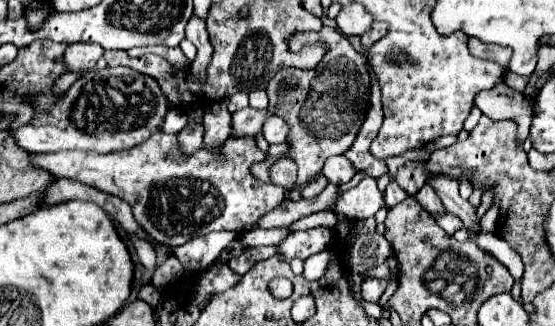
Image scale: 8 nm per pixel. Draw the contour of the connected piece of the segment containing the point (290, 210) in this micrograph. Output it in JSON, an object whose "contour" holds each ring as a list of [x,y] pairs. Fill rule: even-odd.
{"contour":[[[329,184],[313,200],[297,200],[297,202],[293,202],[293,200],[285,198],[277,208],[273,208],[265,216],[261,216],[257,226],[259,228],[287,228],[289,224],[293,224],[295,220],[299,220],[303,216],[309,216],[309,214],[319,212],[319,210],[327,210],[331,200],[335,200],[335,192],[337,192],[337,186]]]}

